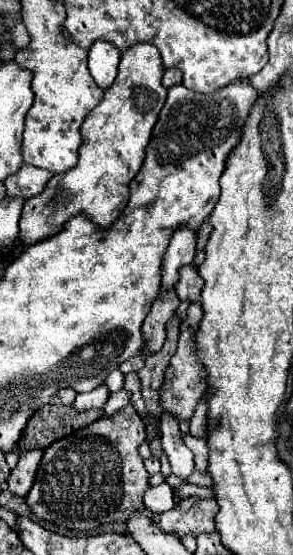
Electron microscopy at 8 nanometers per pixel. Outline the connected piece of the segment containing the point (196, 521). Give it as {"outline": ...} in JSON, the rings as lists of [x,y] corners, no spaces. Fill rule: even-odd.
{"outline":[[[186,498],[180,504],[176,504],[172,510],[154,514],[152,522],[160,530],[166,530],[168,534],[176,534],[178,538],[184,538],[188,534],[198,536],[202,532],[214,532],[214,516],[216,516],[218,504],[214,500],[202,500],[202,498]]]}

